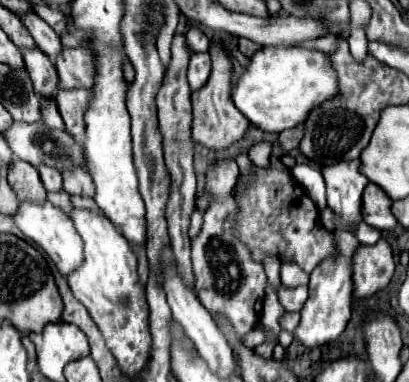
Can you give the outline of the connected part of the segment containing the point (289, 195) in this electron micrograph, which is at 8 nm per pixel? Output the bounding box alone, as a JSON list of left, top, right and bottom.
[236,158,334,274]

